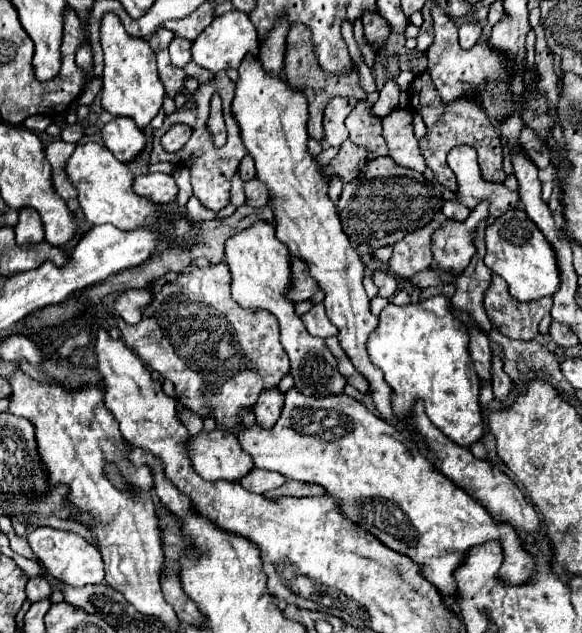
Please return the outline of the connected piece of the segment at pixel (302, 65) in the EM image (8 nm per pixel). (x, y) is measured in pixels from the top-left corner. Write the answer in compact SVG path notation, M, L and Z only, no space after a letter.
M293 23L291 31L287 35L287 53L285 53L285 77L289 81L289 85L293 89L301 89L307 95L307 103L309 103L309 135L313 139L323 139L323 109L325 105L337 97L337 95L349 95L353 99L367 99L367 91L361 87L359 83L359 71L353 69L349 73L341 73L341 75L331 75L327 71L323 71L323 67L319 65L313 45L311 45L311 29L307 29L307 25L303 23Z

